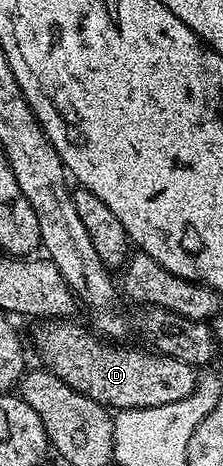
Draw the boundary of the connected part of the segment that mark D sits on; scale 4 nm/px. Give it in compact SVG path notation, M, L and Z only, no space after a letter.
M44 321L36 331L36 351L47 370L52 371L63 383L70 385L78 393L98 401L103 407L113 410L130 408L157 408L158 405L174 404L189 396L196 388L197 370L189 363L178 361L169 355L150 349L130 349L114 345L107 338L101 337L95 330L87 331L84 327L72 323L76 321Z

